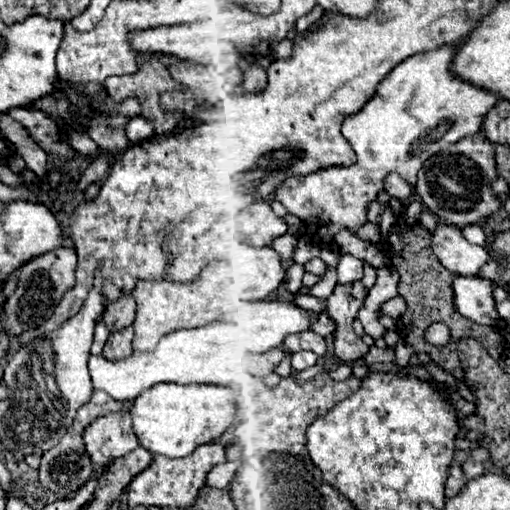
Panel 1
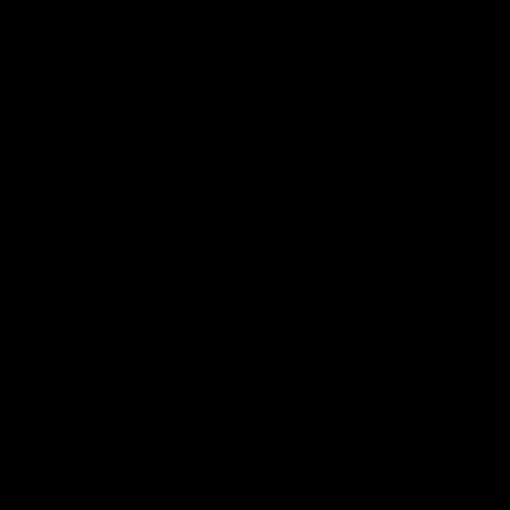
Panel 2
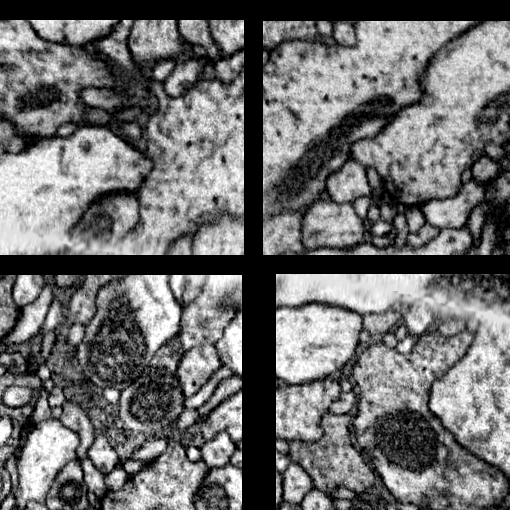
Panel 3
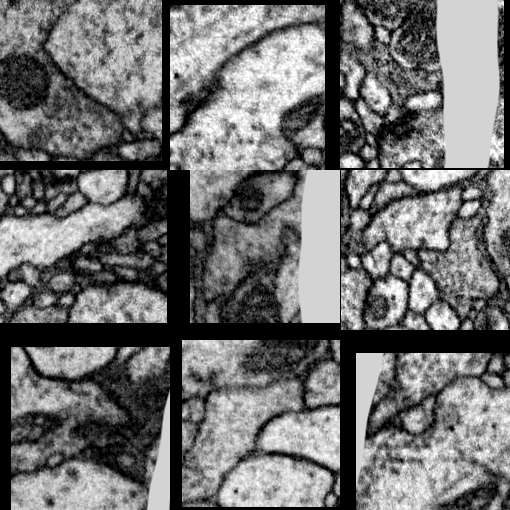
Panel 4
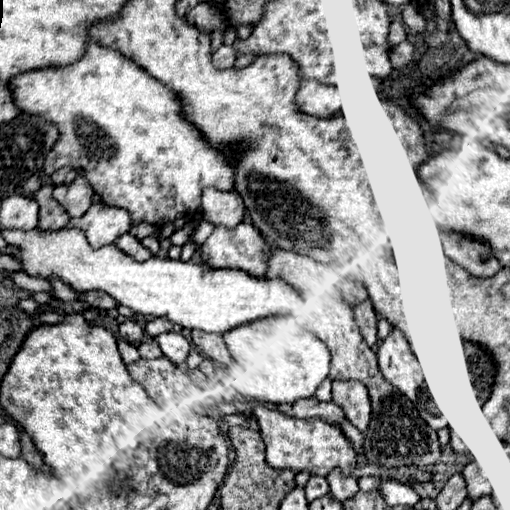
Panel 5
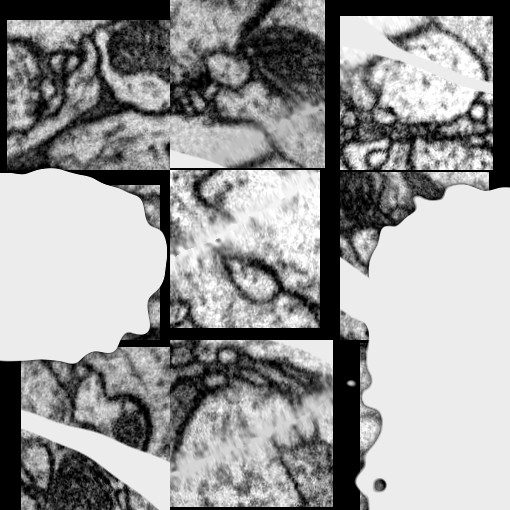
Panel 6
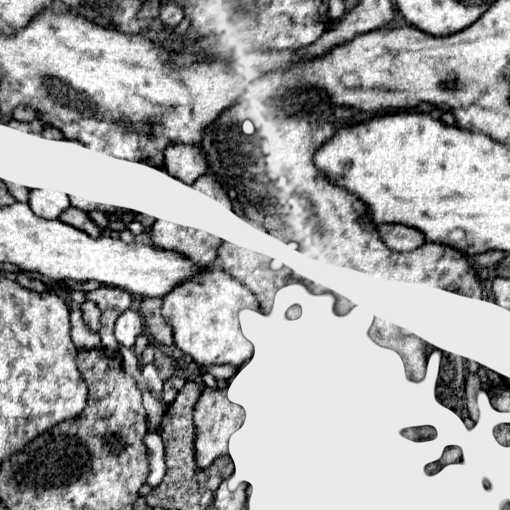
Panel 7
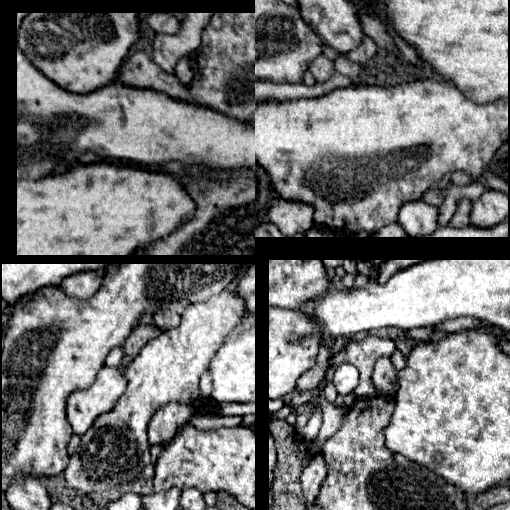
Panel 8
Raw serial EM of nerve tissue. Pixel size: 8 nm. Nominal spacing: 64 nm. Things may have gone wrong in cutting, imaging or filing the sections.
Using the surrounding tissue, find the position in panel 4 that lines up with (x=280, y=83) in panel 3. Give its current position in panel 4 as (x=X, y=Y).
(x=445, y=423)

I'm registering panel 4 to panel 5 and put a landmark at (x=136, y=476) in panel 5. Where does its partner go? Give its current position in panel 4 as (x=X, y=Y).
(x=67, y=98)

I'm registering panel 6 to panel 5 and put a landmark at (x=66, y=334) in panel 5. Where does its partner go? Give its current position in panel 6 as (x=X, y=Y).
(x=238, y=402)

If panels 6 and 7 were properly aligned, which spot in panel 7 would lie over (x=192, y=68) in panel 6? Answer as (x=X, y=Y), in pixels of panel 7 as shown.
(x=145, y=148)

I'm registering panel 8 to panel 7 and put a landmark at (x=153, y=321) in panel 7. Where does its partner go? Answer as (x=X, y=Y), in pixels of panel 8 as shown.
(x=323, y=367)

